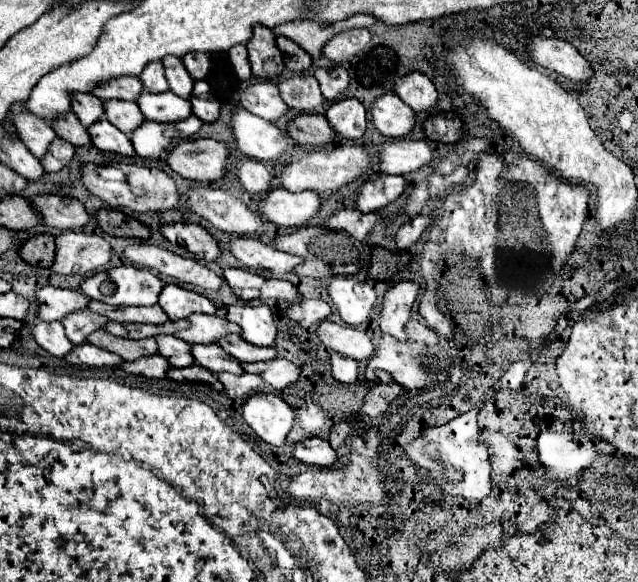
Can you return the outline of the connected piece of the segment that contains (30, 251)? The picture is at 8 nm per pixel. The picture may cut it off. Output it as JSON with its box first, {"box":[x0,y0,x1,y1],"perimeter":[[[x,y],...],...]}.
{"box":[21,235,55,267],"perimeter":[[[35,235],[21,247],[21,257],[35,267],[51,267],[55,261],[53,235]]]}

